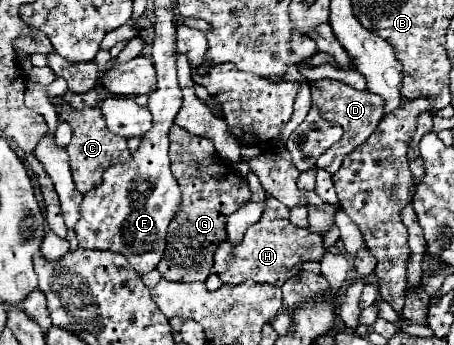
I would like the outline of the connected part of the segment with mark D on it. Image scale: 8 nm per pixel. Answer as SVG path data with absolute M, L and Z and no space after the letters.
M327 78L311 82L311 102L315 108L319 108L321 116L325 116L329 124L339 124L343 128L343 138L335 142L327 152L323 152L317 160L317 168L323 168L329 174L335 174L343 164L343 158L351 154L357 146L361 146L375 132L377 124L383 118L383 102L381 102L381 96L377 94L371 94L367 90L355 90L343 82L327 80Z

